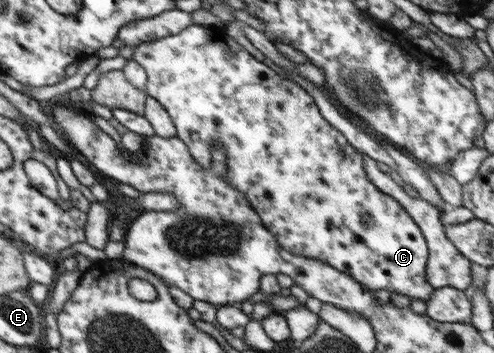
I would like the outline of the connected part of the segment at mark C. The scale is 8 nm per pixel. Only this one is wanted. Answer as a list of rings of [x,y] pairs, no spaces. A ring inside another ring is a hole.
[[[194,23],[176,35],[167,35],[162,39],[155,39],[154,41],[137,45],[134,48],[131,59],[137,61],[145,69],[147,73],[147,88],[145,89],[147,95],[153,97],[160,102],[160,105],[164,106],[169,117],[172,118],[178,139],[188,147],[188,151],[194,157],[195,162],[198,162],[202,168],[208,169],[212,164],[210,157],[212,144],[218,142],[224,148],[227,173],[222,176],[222,179],[230,187],[234,187],[234,189],[244,193],[244,197],[248,198],[250,205],[258,212],[263,224],[276,237],[276,241],[282,249],[296,256],[304,256],[320,260],[320,262],[326,262],[334,269],[351,275],[358,283],[362,284],[363,289],[368,291],[378,292],[385,289],[391,293],[400,293],[400,295],[405,295],[406,297],[428,301],[435,289],[427,280],[426,265],[429,249],[419,225],[398,201],[380,191],[376,185],[370,182],[363,166],[364,158],[362,158],[362,153],[352,147],[344,138],[344,135],[324,119],[320,114],[315,99],[302,86],[297,82],[292,82],[292,80],[283,79],[269,66],[256,60],[244,46],[241,46],[230,36],[224,34],[223,30],[219,32],[208,26]]]

